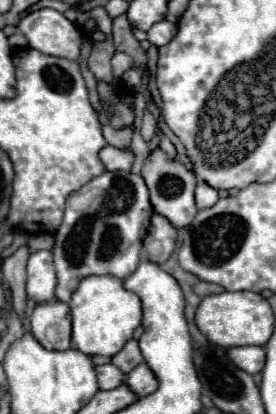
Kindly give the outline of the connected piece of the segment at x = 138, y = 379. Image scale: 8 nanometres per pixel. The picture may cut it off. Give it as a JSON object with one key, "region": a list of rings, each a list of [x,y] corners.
{"region":[[[141,363],[131,373],[127,373],[125,383],[129,385],[129,389],[137,397],[147,397],[157,389],[157,379],[155,379],[155,375],[149,371],[149,367],[145,363]]]}

